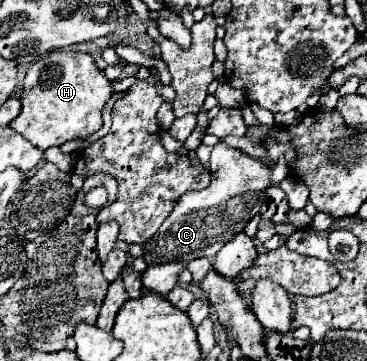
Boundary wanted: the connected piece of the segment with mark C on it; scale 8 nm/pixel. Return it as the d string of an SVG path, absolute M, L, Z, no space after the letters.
M217 143L211 153L211 173L213 181L199 191L189 191L181 196L171 217L155 233L153 241L147 241L143 259L149 265L157 263L189 263L197 257L213 257L217 251L229 243L245 225L259 213L265 203L265 191L273 185L271 167L255 157L249 157L241 149L229 147L227 143Z

